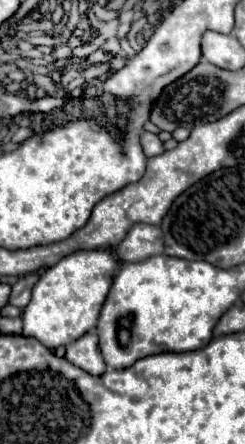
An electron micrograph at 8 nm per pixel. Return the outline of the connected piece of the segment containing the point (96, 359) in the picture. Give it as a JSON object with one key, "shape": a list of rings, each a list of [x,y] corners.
{"shape":[[[86,333],[76,343],[70,343],[66,347],[66,359],[90,375],[102,375],[106,371],[96,333]]]}

